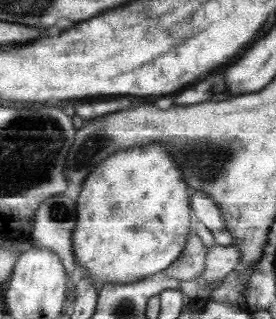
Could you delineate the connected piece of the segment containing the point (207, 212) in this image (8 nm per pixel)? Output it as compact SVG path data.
M196 192L193 196L193 206L195 206L195 214L197 214L198 222L203 222L217 238L217 244L221 246L231 246L236 242L234 234L231 234L230 228L227 226L222 208L215 199L212 199L204 192Z

